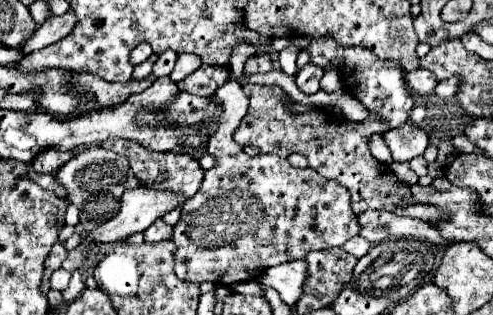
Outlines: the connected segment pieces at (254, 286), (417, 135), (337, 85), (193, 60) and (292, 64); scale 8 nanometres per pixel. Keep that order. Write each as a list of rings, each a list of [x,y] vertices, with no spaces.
[[[255,280],[233,284],[230,286],[230,289],[236,293],[264,296],[263,290],[259,287],[259,284]]]
[[[405,123],[397,129],[391,129],[383,137],[393,153],[393,161],[411,161],[423,155],[425,147],[429,145],[427,133],[413,123]]]
[[[327,69],[323,79],[321,79],[321,89],[331,93],[331,91],[337,91],[343,87],[343,81],[341,81],[341,75],[337,69]]]
[[[179,55],[179,59],[177,59],[177,65],[175,65],[175,69],[173,69],[173,73],[169,75],[173,81],[183,81],[189,73],[193,73],[197,67],[201,67],[203,65],[203,61],[201,61],[201,57],[197,57],[197,55]]]
[[[289,45],[279,53],[279,65],[287,75],[297,73],[297,55],[299,55],[299,49],[295,45]]]

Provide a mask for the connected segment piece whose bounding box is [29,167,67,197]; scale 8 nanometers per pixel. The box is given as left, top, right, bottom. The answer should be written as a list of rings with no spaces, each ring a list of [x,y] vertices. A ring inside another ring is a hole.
[[[29,167],[29,179],[35,181],[37,185],[41,185],[47,191],[53,191],[57,197],[65,197],[67,195],[65,189],[57,183],[57,179],[53,175],[43,175],[43,173],[37,173],[33,167]]]

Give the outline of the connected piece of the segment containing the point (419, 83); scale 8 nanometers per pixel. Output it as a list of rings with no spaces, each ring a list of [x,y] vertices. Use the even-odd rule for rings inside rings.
[[[417,69],[417,71],[407,71],[405,73],[405,79],[409,83],[409,87],[419,93],[419,95],[429,95],[435,85],[437,85],[437,79],[433,77],[433,73],[429,73],[427,69]]]

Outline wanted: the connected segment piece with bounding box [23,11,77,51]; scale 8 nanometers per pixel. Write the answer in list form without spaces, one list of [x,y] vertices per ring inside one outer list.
[[[67,11],[65,15],[47,19],[33,37],[23,45],[23,51],[37,51],[51,43],[57,43],[61,37],[67,37],[73,31],[73,25],[77,23],[77,15],[73,11]]]

